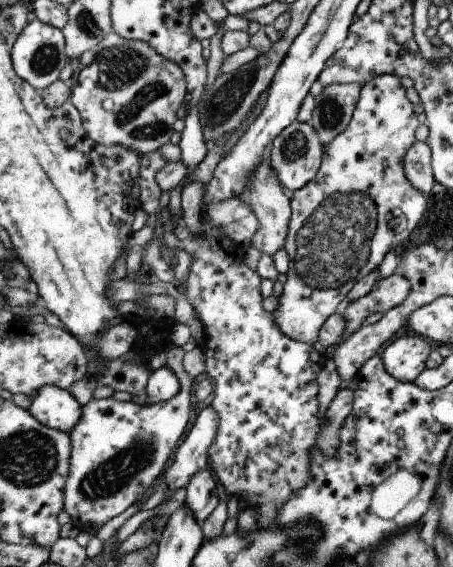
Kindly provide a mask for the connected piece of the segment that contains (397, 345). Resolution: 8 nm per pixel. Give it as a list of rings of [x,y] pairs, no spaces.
[[[419,335],[400,336],[390,342],[380,360],[384,370],[400,382],[413,383],[414,379],[426,368],[425,360],[431,351],[431,343]]]

